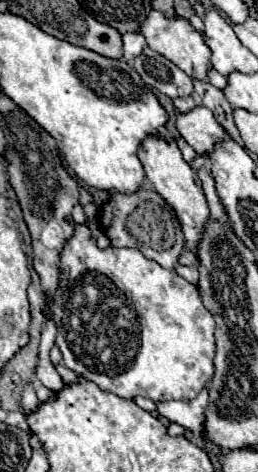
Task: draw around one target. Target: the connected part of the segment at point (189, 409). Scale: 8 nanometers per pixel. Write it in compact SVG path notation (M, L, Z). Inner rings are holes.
M205 389L193 401L167 401L157 403L157 407L159 415L167 417L171 423L179 423L197 435L205 435L205 409L207 409Z

